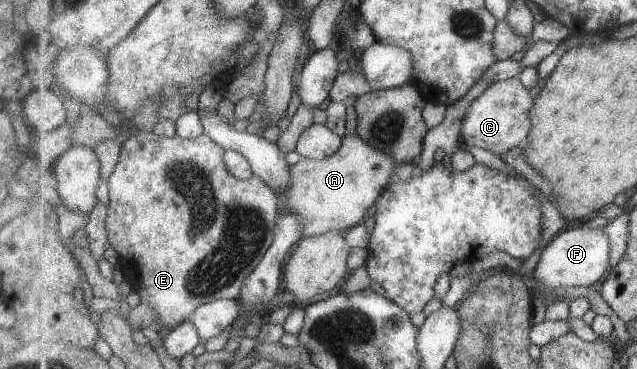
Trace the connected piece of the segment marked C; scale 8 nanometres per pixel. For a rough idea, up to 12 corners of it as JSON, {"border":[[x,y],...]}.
{"border":[[519,77],[472,101],[460,141],[499,157],[533,130],[535,96]]}

